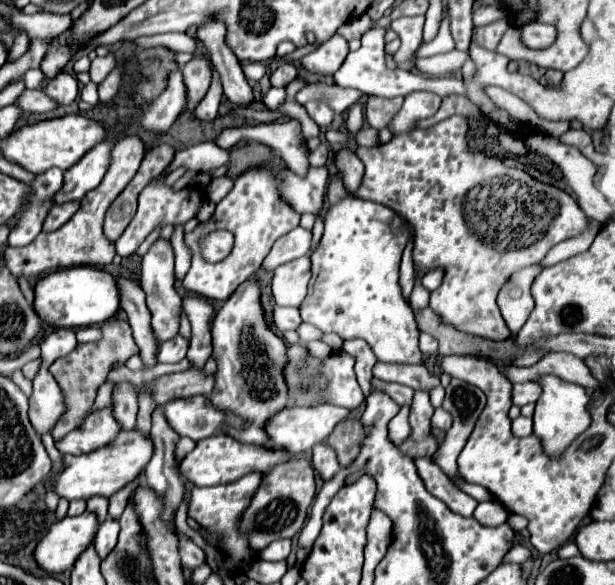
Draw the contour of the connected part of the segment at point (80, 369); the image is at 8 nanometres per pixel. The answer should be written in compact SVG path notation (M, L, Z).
M113 318L113 320L105 322L101 326L101 330L103 330L103 340L93 342L93 344L77 346L69 356L57 358L49 368L55 376L55 380L61 384L61 388L65 392L65 400L69 400L69 412L65 412L65 416L57 422L57 428L53 428L53 432L51 432L55 442L59 442L65 434L79 428L85 422L85 416L93 408L97 388L105 382L105 378L111 370L111 364L115 364L115 362L125 364L125 360L129 356L137 354L137 344L133 342L133 336L129 332L129 324L125 324L125 320Z

